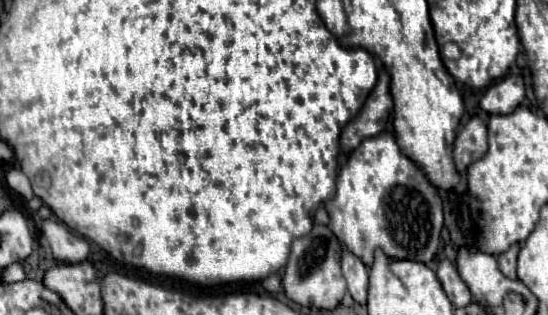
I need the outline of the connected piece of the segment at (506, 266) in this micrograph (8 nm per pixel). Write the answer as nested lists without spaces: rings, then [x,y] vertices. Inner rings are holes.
[[[513,243],[505,253],[499,255],[499,269],[509,279],[517,277],[517,255],[519,255],[519,249],[521,249],[519,243]]]

